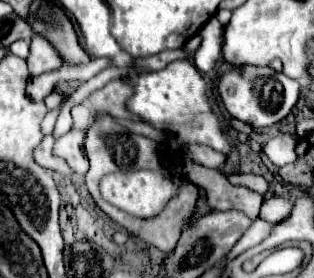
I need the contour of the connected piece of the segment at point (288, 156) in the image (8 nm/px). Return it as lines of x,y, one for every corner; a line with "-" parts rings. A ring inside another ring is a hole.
276,133
264,145
264,153
276,167
284,167
288,163
294,163
294,155
296,155
294,145
296,141
288,133

